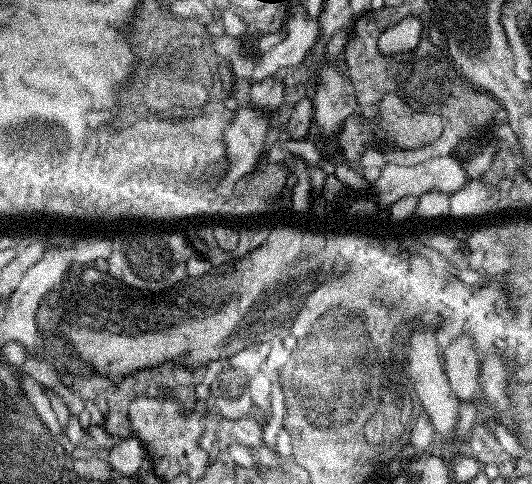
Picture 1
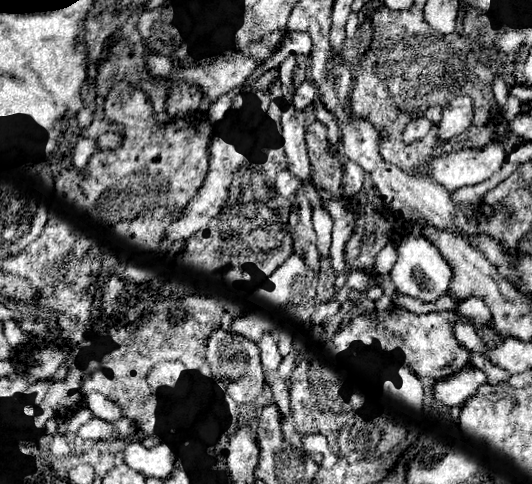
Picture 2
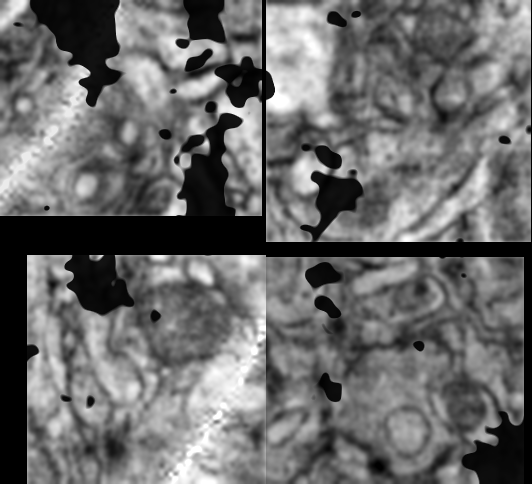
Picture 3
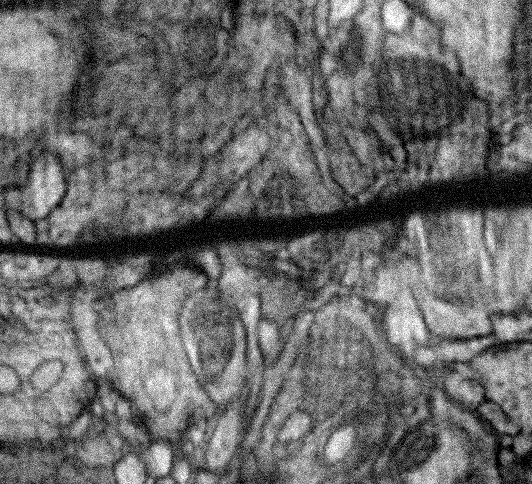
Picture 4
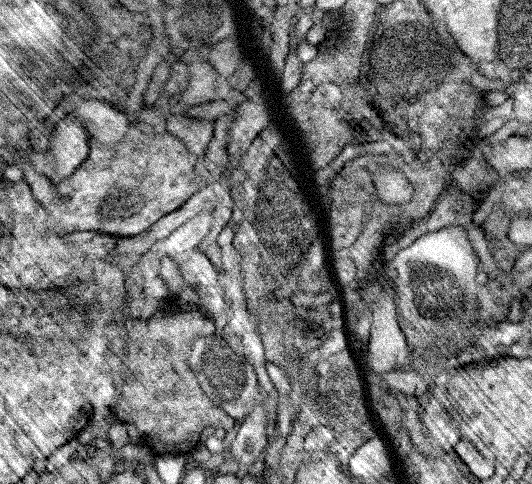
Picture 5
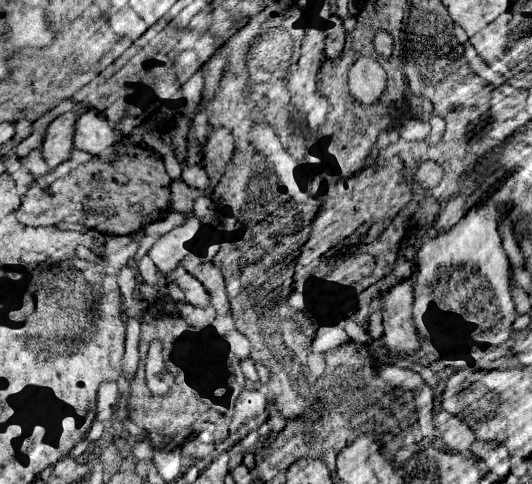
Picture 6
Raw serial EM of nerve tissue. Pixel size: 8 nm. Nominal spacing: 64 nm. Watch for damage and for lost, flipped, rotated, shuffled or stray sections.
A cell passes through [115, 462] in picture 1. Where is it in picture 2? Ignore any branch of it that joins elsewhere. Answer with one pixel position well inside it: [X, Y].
[160, 462]

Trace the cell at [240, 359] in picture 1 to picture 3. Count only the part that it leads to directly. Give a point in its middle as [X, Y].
[482, 360]

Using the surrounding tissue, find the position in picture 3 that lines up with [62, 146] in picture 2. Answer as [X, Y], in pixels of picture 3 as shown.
[338, 124]

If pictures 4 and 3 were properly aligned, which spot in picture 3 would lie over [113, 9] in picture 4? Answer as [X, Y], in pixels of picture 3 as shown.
[360, 0]

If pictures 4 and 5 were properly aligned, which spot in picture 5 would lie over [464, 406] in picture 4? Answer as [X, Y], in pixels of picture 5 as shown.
[441, 443]

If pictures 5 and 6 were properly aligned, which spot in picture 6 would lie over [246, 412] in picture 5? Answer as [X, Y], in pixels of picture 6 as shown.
[235, 407]

